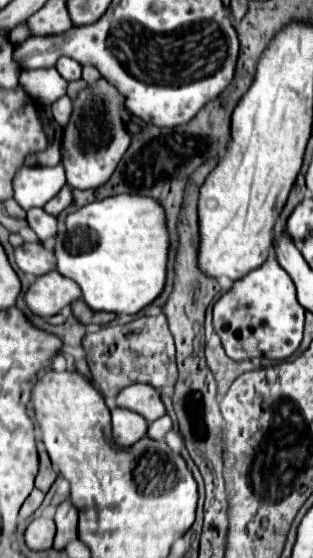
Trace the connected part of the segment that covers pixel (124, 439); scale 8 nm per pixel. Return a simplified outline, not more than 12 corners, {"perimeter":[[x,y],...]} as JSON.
{"perimeter":[[112,411],[114,441],[130,447],[148,431],[148,421],[136,411]]}

